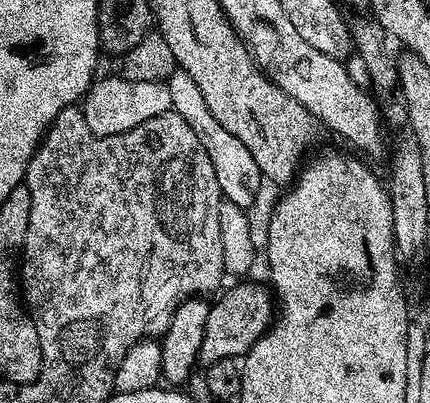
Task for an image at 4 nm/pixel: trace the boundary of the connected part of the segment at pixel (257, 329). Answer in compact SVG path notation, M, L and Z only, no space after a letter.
M247 281L244 285L233 286L232 289L224 288L211 301L209 319L205 319L205 339L201 339L200 366L206 367L221 359L242 358L251 350L253 343L257 343L257 339L261 339L271 328L273 293L266 284L263 285L254 285Z

